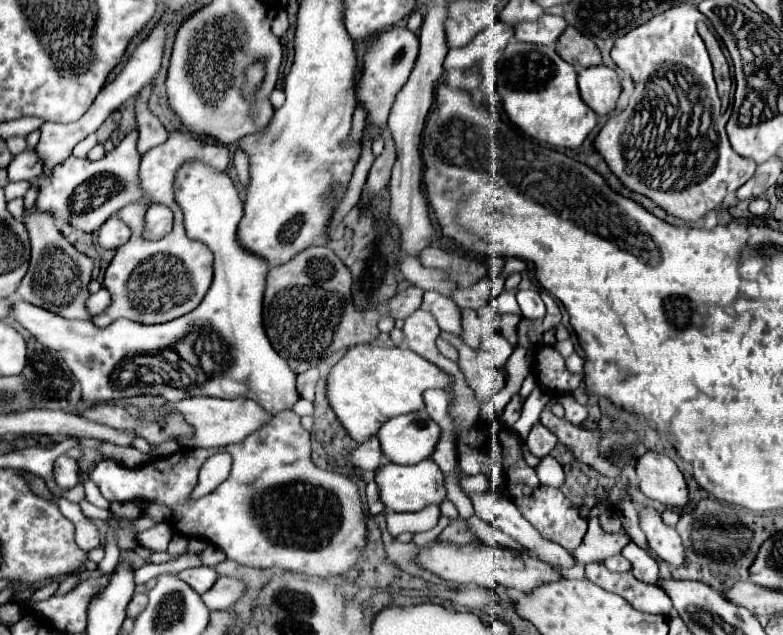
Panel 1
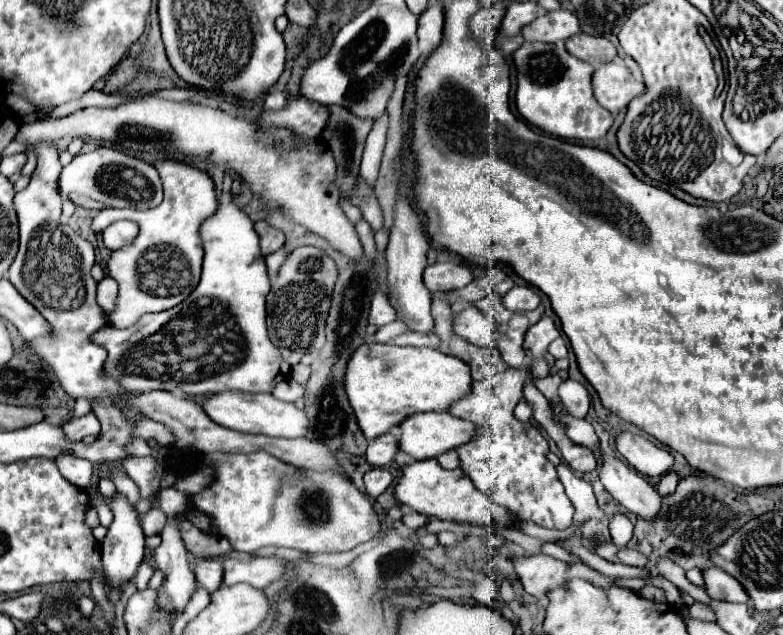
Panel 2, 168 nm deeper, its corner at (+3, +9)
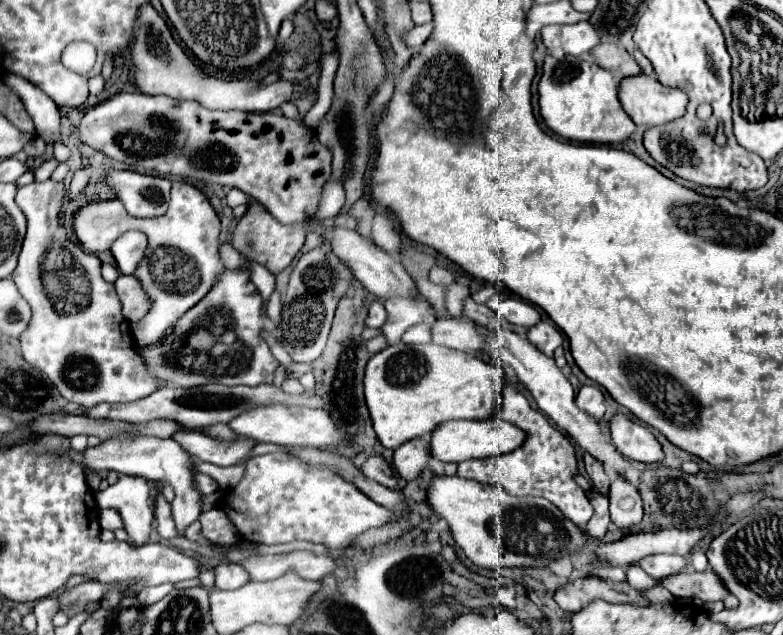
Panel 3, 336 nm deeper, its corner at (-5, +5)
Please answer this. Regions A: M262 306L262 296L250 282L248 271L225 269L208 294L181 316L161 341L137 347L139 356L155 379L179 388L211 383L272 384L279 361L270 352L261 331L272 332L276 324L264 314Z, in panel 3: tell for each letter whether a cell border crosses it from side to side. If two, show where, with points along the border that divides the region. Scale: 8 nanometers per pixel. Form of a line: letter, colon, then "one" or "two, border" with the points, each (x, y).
A: one

